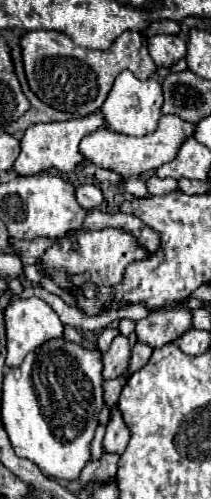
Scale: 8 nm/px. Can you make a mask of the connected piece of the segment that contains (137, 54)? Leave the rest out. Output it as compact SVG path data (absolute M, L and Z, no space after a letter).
M55 30L25 32L19 44L31 92L47 106L61 112L71 112L73 116L87 116L97 112L105 102L115 78L123 70L131 70L139 80L155 76L157 70L155 62L147 52L145 36L133 30L123 32L105 52L79 48L71 42L71 38Z

